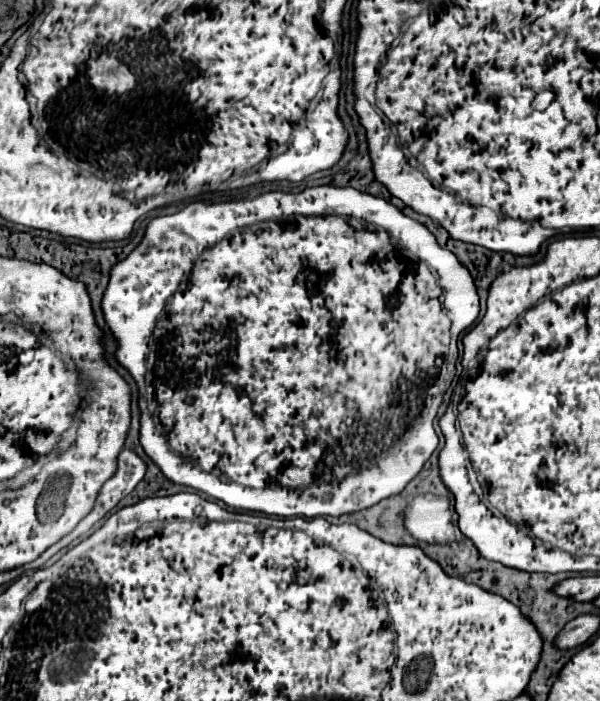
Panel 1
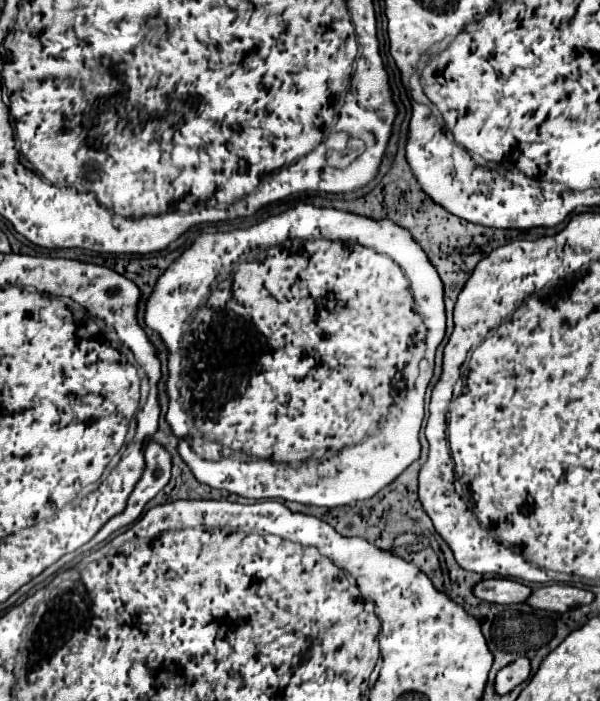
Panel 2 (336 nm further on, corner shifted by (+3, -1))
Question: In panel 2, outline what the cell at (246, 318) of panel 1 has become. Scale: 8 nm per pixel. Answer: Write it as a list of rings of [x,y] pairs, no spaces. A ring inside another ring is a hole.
[[[297,200],[292,206],[279,214],[269,215],[261,222],[249,227],[234,228],[227,233],[199,235],[197,241],[159,277],[155,291],[147,301],[145,323],[151,329],[155,329],[167,343],[169,352],[169,378],[165,381],[166,394],[169,398],[167,421],[173,433],[179,437],[181,457],[183,461],[187,461],[197,481],[207,483],[213,489],[227,489],[247,499],[285,499],[285,501],[297,501],[303,505],[339,507],[339,505],[349,505],[349,503],[373,497],[379,489],[395,481],[421,455],[419,429],[425,415],[423,397],[433,375],[435,349],[445,335],[443,281],[439,279],[437,269],[429,263],[423,249],[415,245],[415,239],[411,237],[411,233],[389,219],[373,221],[369,217],[359,217],[359,215],[351,215],[351,213],[343,213],[335,209],[319,209],[305,200]],[[289,237],[291,241],[287,241]],[[299,237],[307,237],[307,239],[327,237],[331,241],[327,239],[307,241]],[[365,245],[371,249],[367,249]],[[381,253],[387,257],[383,257]],[[241,257],[243,261],[239,261]],[[229,273],[231,277],[227,277]],[[219,277],[225,277],[225,279],[219,281]],[[215,281],[219,283],[215,285]],[[409,281],[411,281],[411,289],[409,289]],[[207,291],[209,291],[209,297],[207,297]],[[203,301],[207,303],[203,305]],[[183,329],[185,329],[185,335],[183,335]],[[423,357],[429,357],[429,371],[419,369],[419,363],[423,361]],[[393,377],[395,377],[395,401],[393,401]]]

